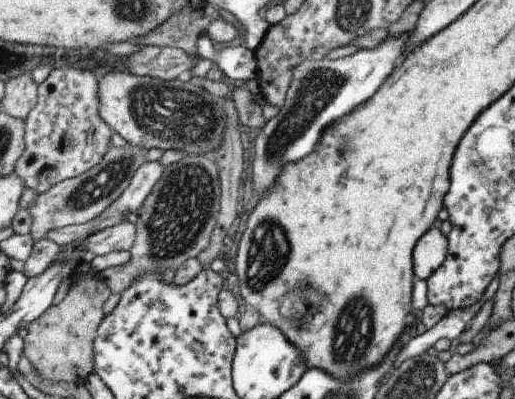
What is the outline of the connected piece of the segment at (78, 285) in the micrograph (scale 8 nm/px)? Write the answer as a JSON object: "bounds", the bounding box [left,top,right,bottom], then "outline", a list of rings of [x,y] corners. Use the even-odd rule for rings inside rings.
{"bounds":[24,275,111,383],"outline":[[[101,275],[74,280],[61,303],[51,306],[28,325],[24,354],[45,382],[82,383],[94,371],[94,339],[104,318],[103,303],[111,293]]]}

